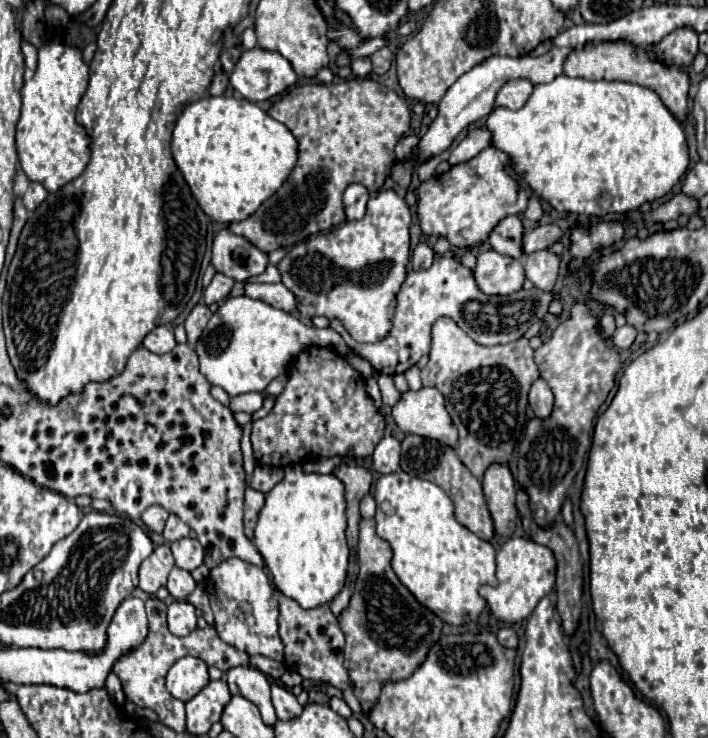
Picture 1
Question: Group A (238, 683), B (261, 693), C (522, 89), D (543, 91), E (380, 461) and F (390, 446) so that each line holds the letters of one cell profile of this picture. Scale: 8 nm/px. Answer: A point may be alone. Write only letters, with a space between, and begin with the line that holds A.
A B
C
D
E F

